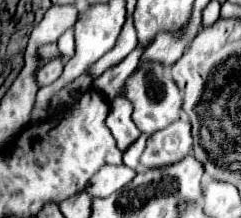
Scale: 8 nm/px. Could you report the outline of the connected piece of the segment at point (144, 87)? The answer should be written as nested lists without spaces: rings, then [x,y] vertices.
[[[144,62],[138,66],[136,72],[132,72],[124,84],[124,92],[132,106],[132,120],[144,134],[154,134],[154,130],[162,130],[162,126],[168,126],[174,122],[174,118],[180,118],[180,108],[182,108],[182,94],[174,80],[166,74],[166,66],[160,62]]]

